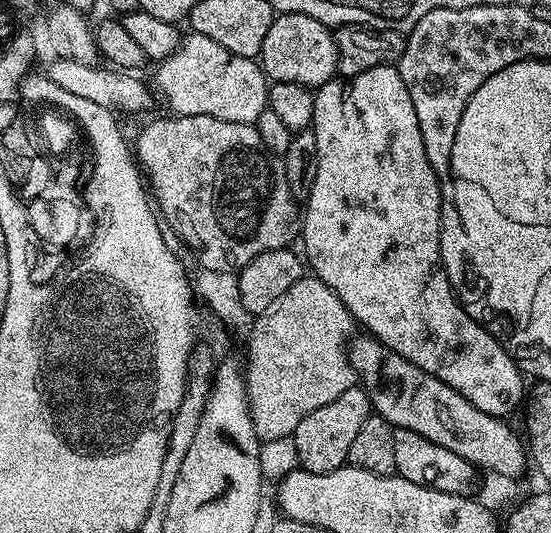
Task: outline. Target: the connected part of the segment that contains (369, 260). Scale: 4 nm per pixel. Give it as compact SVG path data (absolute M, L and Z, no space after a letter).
M384 65L383 67L371 67L371 71L363 71L363 75L355 75L348 79L334 79L326 85L320 86L314 92L315 115L311 126L315 135L315 143L319 143L317 158L319 167L315 175L315 183L311 187L309 200L303 205L303 220L299 234L300 244L305 244L304 260L311 268L312 276L318 277L327 287L339 295L339 299L347 307L354 322L361 325L362 330L368 331L391 351L403 355L411 363L421 361L421 369L425 365L469 365L469 361L481 361L481 365L501 365L501 377L509 377L509 397L517 397L524 400L527 395L526 378L520 369L514 354L497 338L476 321L467 315L467 311L457 300L453 292L453 285L449 282L449 276L441 263L441 195L439 175L427 163L427 151L423 151L423 135L419 135L419 119L415 119L415 107L411 103L411 95L407 95L407 87L401 78L401 72L396 65Z

